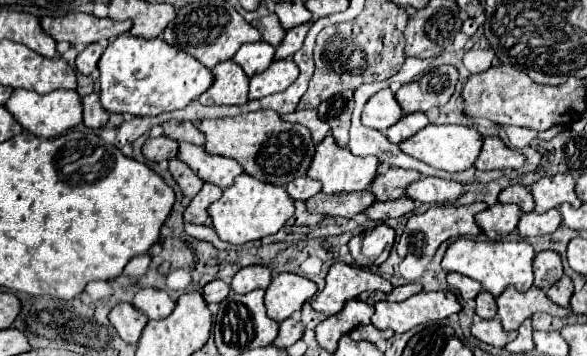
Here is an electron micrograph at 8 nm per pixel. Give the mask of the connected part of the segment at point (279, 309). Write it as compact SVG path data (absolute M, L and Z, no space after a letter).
M279 274L273 278L265 292L265 306L267 316L275 322L283 322L293 312L301 310L303 302L309 300L317 292L317 284L309 278L297 276L297 274Z

